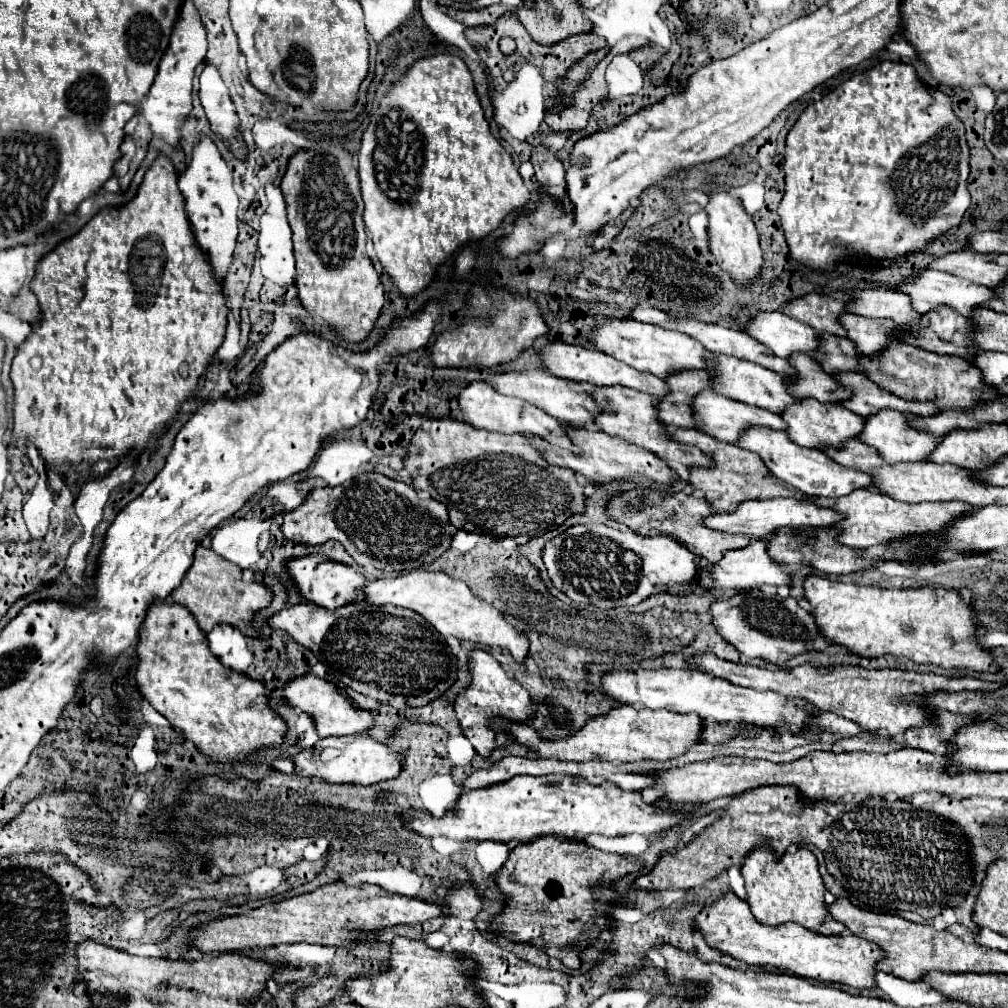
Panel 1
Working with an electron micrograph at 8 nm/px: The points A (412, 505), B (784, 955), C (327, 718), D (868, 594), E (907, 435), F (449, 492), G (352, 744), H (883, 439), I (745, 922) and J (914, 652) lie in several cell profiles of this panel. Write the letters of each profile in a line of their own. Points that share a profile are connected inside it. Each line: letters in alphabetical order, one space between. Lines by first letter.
A
B I
C
D J
E H
F
G

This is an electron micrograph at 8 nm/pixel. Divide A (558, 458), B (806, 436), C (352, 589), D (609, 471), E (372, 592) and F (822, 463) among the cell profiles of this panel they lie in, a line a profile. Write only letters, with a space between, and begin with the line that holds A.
A D
B
C
E
F

